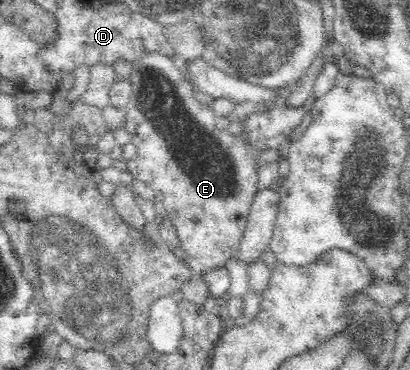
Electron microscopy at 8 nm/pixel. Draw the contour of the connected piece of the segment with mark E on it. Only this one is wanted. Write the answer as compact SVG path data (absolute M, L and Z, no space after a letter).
M143 47L130 61L132 69L132 95L126 107L127 121L124 129L137 146L137 153L126 162L128 178L139 179L152 189L156 200L166 209L173 223L177 241L183 250L183 259L190 264L193 275L185 282L179 294L183 298L203 305L208 295L204 284L197 278L200 270L224 266L233 257L233 251L244 231L251 201L255 193L255 157L261 151L251 150L239 137L230 137L226 130L214 127L215 115L211 107L200 105L191 94L175 64L176 59L166 50Z

